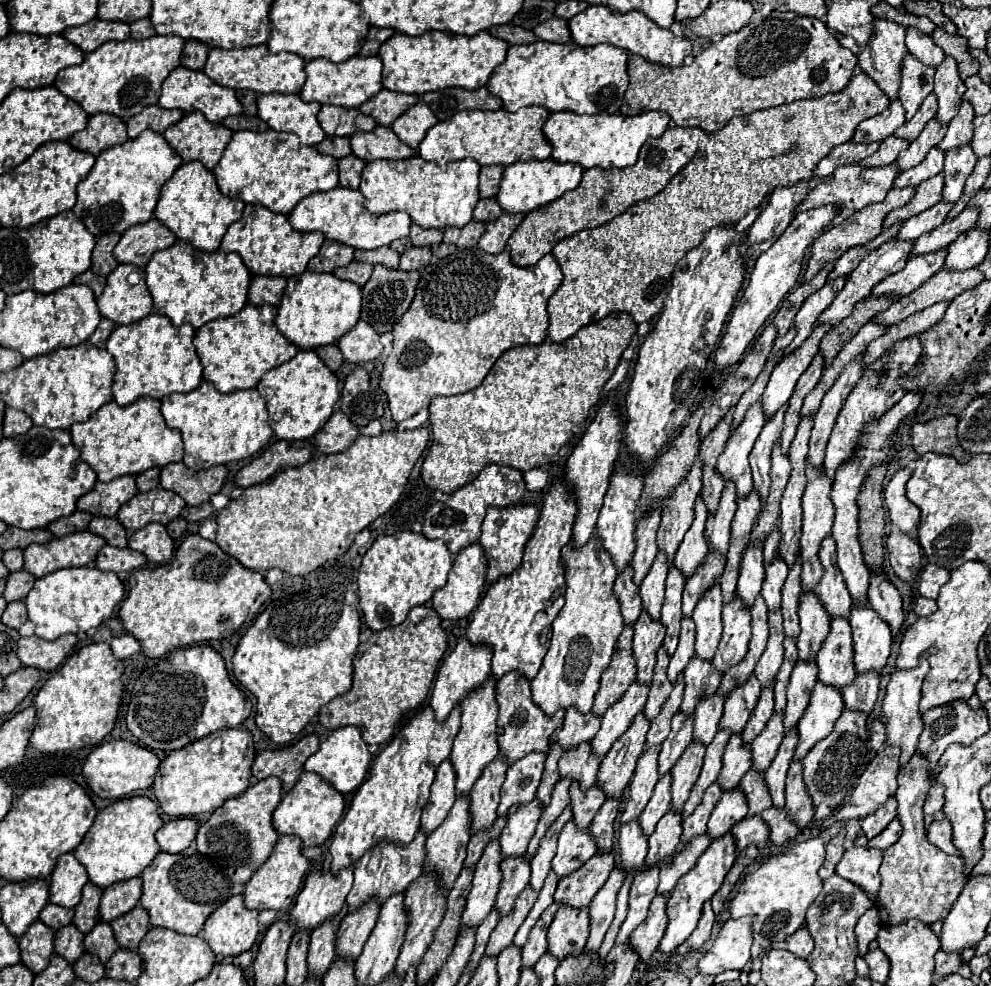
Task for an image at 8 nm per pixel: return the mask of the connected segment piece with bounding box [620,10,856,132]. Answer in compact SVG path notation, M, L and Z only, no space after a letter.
M774 10L768 18L752 20L740 32L722 36L698 54L690 66L670 68L630 56L630 86L620 114L634 116L648 110L662 110L676 126L696 126L704 132L716 132L734 116L840 92L852 78L854 68L856 56L840 46L822 20Z

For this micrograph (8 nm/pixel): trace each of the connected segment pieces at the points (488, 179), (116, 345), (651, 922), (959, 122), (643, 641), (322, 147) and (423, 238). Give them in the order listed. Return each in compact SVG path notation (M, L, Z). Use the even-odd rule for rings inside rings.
M482 166L480 168L480 198L494 198L502 180L504 166Z
M148 314L146 318L128 324L116 326L106 342L106 350L114 356L116 374L114 374L114 402L128 406L142 396L164 398L174 392L192 392L202 382L202 364L192 346L194 328L190 324L172 326L166 316Z
M658 894L650 908L646 920L632 932L630 936L630 946L640 954L640 960L648 960L650 954L658 948L662 934L666 932L668 916L666 916L666 902L670 894Z
M964 100L962 106L960 106L960 110L958 110L958 114L950 120L946 136L942 138L942 142L938 144L938 148L944 150L944 152L948 152L952 148L968 144L972 140L972 132L974 132L972 118L974 118L972 104L966 104L966 100Z
M642 612L634 624L634 658L638 662L638 682L650 684L652 670L656 664L656 650L662 646L664 626L658 620L652 620L648 612Z
M326 136L318 146L316 150L320 154L328 154L332 158L344 158L348 154L352 154L352 148L350 148L350 140L348 138L338 138L338 136Z
M412 224L410 228L410 240L414 246L432 246L432 244L440 244L442 242L442 230L424 230L416 224Z

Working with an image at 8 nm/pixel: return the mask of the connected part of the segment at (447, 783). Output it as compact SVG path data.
M446 758L438 766L432 792L430 792L430 800L422 812L422 830L426 834L436 830L446 818L448 810L452 808L456 800L456 788L452 788L452 784L456 784L456 772L452 772L452 764L448 764L448 758Z

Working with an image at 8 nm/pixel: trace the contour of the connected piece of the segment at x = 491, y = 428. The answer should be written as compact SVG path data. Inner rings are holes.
M612 312L604 320L580 328L566 342L556 344L546 340L540 346L510 348L496 360L484 378L484 384L480 384L476 390L448 398L434 398L428 406L434 440L420 472L424 484L452 494L454 490L472 482L472 478L486 464L502 464L520 472L548 464L550 458L556 456L564 444L568 444L572 438L572 428L580 426L588 418L590 408L598 402L604 384L614 374L614 368L634 334L636 322L632 316L626 312Z

